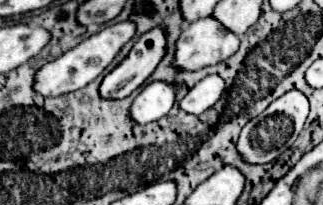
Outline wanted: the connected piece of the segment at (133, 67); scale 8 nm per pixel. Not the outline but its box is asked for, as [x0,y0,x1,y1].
[101,26,167,98]

